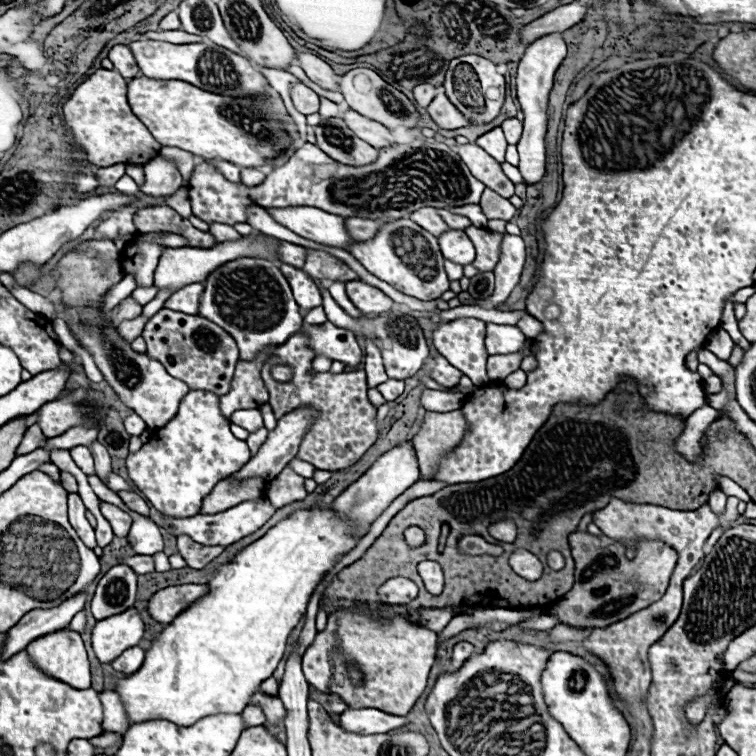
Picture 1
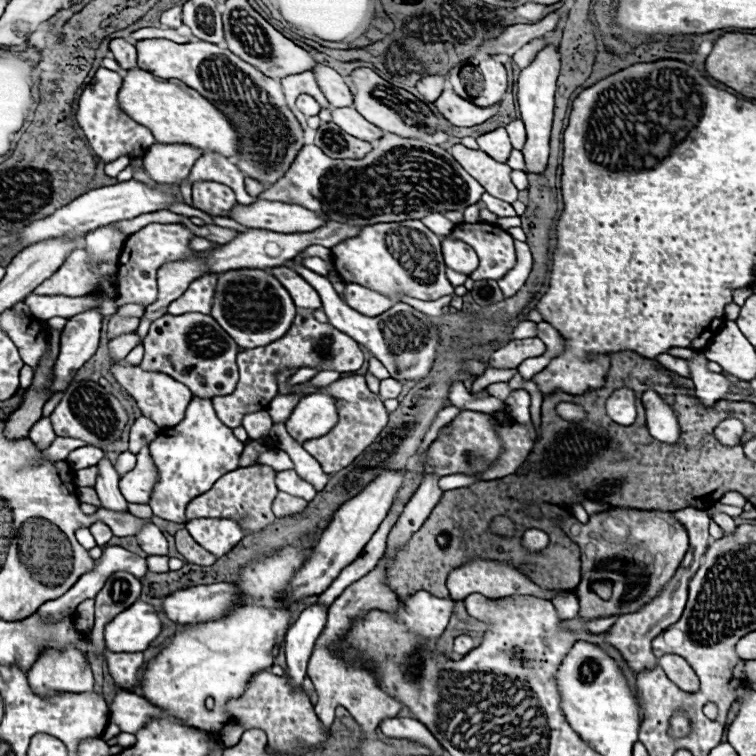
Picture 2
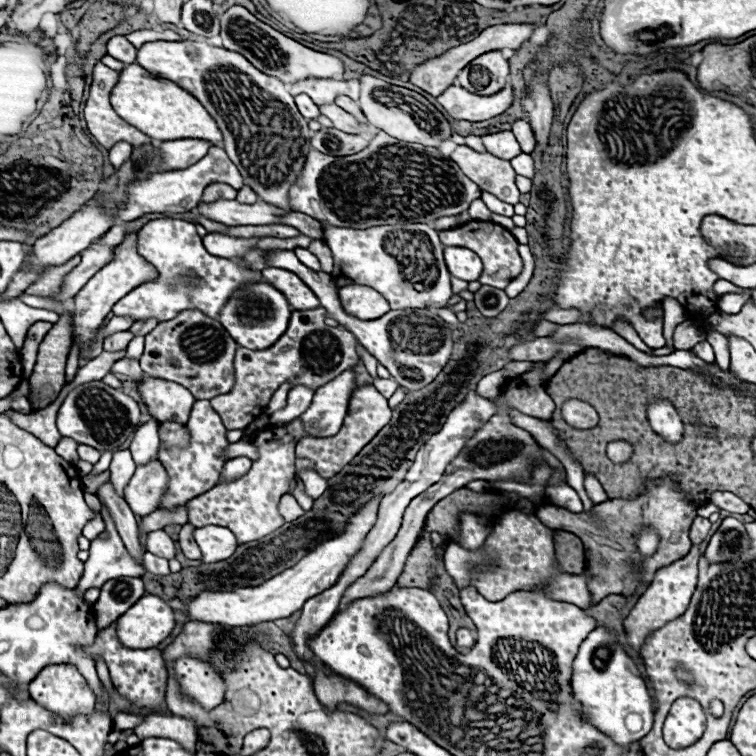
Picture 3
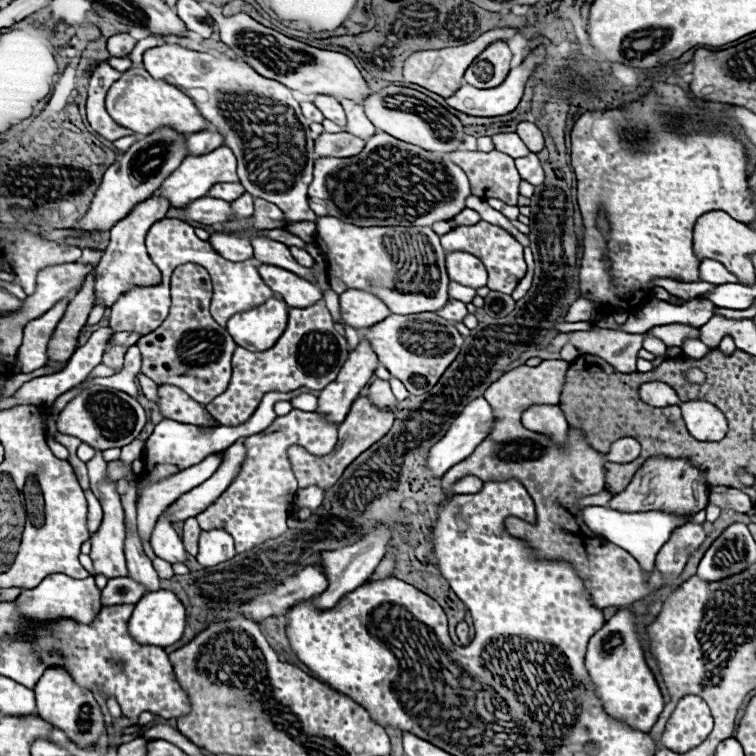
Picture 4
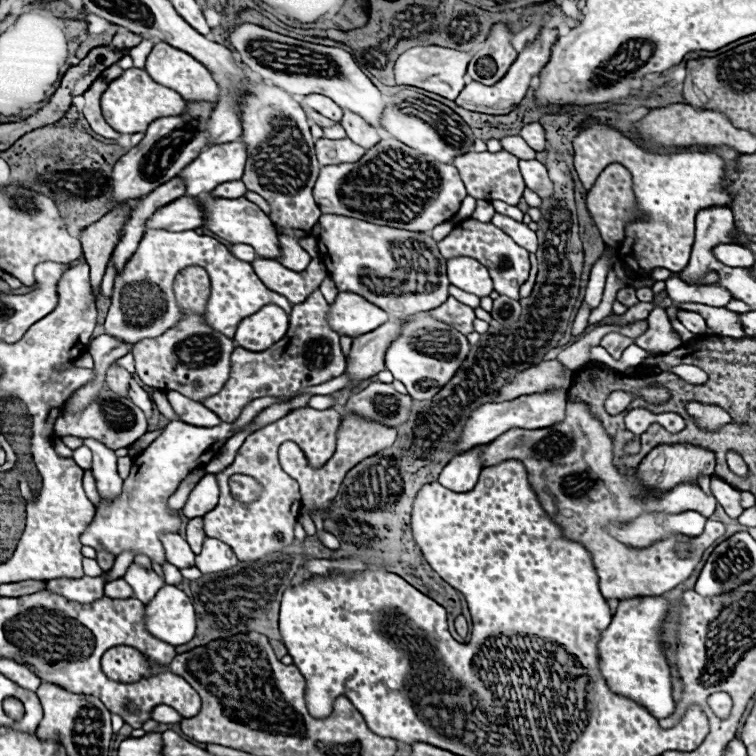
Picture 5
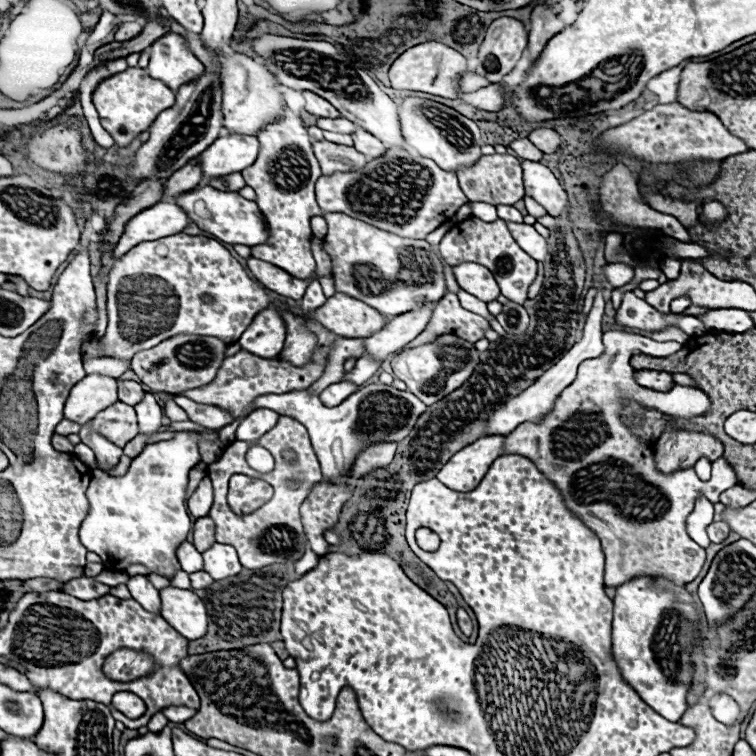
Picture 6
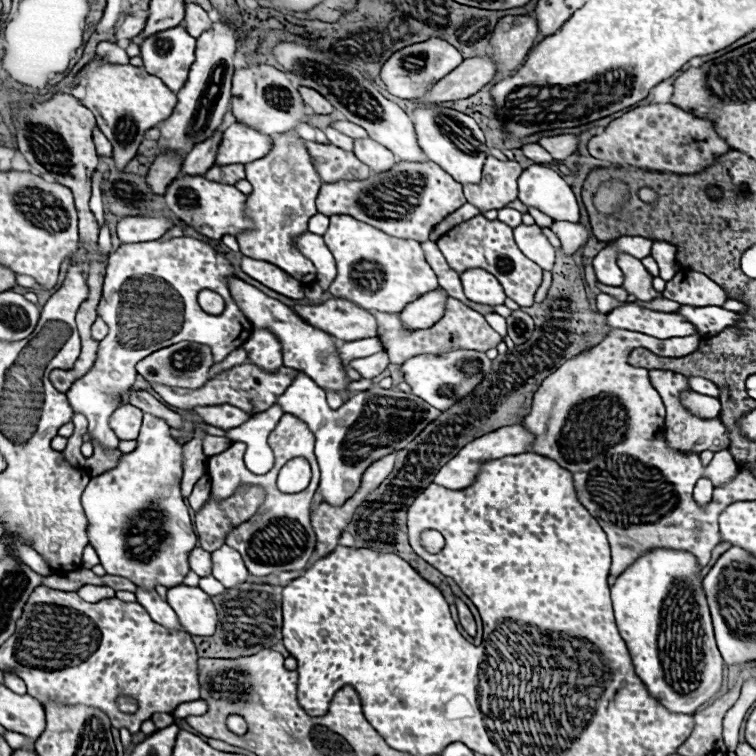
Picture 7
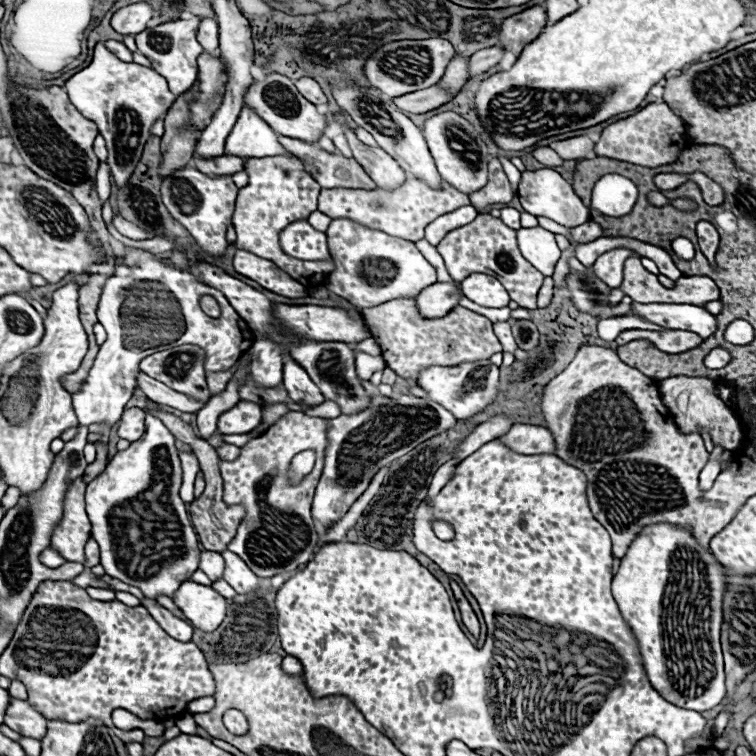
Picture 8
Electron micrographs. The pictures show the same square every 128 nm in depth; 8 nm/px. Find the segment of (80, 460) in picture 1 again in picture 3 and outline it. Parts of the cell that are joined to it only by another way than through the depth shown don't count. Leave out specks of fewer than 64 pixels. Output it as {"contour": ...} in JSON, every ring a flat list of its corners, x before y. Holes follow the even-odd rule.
{"contour":[[78,444,78,456,80,456,80,460,84,460,84,462,96,464,96,462,98,462,98,458,100,458,100,452,98,452,96,448,92,448,92,446]]}

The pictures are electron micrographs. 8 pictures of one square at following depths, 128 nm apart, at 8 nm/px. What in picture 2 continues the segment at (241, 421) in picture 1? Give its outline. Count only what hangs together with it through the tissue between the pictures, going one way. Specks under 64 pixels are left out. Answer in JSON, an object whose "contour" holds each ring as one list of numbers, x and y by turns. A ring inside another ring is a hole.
{"contour":[[266,410,252,412,252,414,244,416,244,422,242,422,242,426,246,428,250,440,258,440,260,436,266,436,266,434,270,432,272,424,274,424,274,422,270,420,270,416,268,416]]}

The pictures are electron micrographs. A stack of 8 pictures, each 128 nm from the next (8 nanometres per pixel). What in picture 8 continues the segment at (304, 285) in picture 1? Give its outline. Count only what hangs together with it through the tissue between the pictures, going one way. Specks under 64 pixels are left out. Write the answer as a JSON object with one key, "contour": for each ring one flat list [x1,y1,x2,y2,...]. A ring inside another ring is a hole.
{"contour":[[238,250,234,256,234,268,242,276,256,280,260,286,264,286,266,290,270,290,274,294,280,294,286,298,308,296,308,290,304,286,300,286,296,280,292,280,286,272,280,272,280,268,276,268,276,264,272,264,264,258,258,258,250,252]]}

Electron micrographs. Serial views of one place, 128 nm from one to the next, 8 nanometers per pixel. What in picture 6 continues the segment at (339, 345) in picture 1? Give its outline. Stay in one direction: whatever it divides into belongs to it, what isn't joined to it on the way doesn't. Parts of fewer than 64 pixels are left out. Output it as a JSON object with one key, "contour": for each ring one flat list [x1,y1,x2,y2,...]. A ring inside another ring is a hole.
{"contour":[[314,280,306,288,306,294,304,294,304,298,300,302,300,308,304,312,302,318,306,322,306,328,310,328,310,332,316,334,318,344,320,344,316,354,312,354,312,364,304,364,304,368,296,368,292,364,284,364,284,360,278,360,278,358,262,360,260,356,254,356,254,354,250,354,246,350,240,350,234,356,228,356,224,360,222,368,218,370,216,378,210,384,206,384,202,388,196,388,196,390,188,390,188,392,184,392,184,396,192,398,198,404,226,408,226,412,230,412,230,416,242,418,242,416,250,414,250,404,254,402,254,398,258,398,262,394,268,394,268,392,280,394,280,392,294,392,294,390,300,390,300,388,308,388,312,382,316,382,322,376,322,372,324,372,324,368,328,364,332,344,334,344,334,334,328,332,320,322,312,320,312,312,316,308,320,308,324,302,326,302,326,296,322,294,322,286,318,284,318,280]]}

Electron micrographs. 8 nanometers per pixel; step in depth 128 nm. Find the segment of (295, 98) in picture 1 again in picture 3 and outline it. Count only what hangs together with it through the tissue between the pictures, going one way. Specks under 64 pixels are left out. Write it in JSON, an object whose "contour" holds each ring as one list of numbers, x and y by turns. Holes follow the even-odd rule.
{"contour":[[298,94,298,96,296,96,296,106,298,106,300,114,302,114,304,118,308,118,308,120,314,120,314,118,320,116,318,106,316,106,316,104,310,100,310,96,306,96,306,94]]}

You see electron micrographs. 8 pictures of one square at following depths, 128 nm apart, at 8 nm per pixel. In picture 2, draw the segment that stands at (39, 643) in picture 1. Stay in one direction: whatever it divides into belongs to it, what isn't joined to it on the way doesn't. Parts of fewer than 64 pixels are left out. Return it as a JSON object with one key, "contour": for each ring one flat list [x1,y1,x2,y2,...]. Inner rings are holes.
{"contour":[[48,644,28,670,28,682,36,694,46,696,50,690,90,692,94,678,88,658,78,648,58,650]]}

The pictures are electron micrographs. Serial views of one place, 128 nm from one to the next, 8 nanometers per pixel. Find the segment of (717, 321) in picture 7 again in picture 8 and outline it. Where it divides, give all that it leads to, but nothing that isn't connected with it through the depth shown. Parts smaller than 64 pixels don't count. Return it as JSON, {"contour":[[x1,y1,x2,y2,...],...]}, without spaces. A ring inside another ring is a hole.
{"contour":[[632,302,632,312,664,328,690,330,690,332,700,334,702,338,708,338,712,332,716,332,716,316,710,314,706,308,694,306,694,304,660,304,660,302,638,304,638,302]]}

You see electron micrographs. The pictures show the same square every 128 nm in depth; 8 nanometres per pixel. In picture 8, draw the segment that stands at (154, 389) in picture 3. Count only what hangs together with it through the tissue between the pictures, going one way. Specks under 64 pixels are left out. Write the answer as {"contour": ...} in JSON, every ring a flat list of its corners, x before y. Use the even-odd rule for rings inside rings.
{"contour":[[238,402,234,408,218,416,218,432,220,434,248,434,252,428,260,424,260,418,262,418,260,404]]}

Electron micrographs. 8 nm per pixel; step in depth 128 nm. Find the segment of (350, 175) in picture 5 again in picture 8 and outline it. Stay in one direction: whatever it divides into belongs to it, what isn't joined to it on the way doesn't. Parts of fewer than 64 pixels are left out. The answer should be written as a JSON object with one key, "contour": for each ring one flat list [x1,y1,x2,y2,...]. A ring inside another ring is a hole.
{"contour":[[408,176,406,182,398,190,384,190,374,188,370,192,364,190,350,190,350,188,324,188,320,192,318,210,330,218,350,218,354,222,368,222,364,226,382,230,390,236,404,238,410,242,418,242,424,238,424,228,442,214,454,212,460,206,470,204,468,196,456,188,452,188,446,180,442,180,440,188,428,188,422,180]]}

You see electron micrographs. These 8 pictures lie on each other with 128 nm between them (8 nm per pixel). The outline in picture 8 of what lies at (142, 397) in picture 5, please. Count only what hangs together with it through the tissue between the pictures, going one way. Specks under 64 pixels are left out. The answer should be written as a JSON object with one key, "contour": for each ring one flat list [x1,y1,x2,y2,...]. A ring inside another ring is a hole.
{"contour":[[146,414,144,438,132,442,128,449,118,451,108,462,106,470,86,486,86,512,92,522,92,538,100,544,100,564,108,576,138,586,148,598,156,598,160,594,174,596,178,586,198,568,198,534,190,522,186,504,178,496,180,484,182,470,174,436,156,416]]}

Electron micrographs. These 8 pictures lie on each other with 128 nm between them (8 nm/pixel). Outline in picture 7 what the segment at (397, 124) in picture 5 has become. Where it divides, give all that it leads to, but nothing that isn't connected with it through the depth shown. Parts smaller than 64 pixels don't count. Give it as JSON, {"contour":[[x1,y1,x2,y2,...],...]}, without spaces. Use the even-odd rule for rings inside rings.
{"contour":[[418,106,412,112,412,122,416,130,416,140,420,142,422,152,428,160,436,162,444,172,448,172,460,184,476,184,482,176,482,166,486,154,466,154,454,146,454,142,440,132,440,126,434,122,438,112,428,106]]}

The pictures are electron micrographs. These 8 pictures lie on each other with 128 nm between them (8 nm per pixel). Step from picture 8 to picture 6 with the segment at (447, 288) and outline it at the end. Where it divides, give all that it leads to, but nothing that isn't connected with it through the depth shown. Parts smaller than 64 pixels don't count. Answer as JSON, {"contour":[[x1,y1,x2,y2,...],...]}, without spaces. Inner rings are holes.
{"contour":[[422,306,420,310,392,318,380,332,364,338,366,356,384,362,390,354,404,348,426,328,430,314,432,314,432,306]]}

